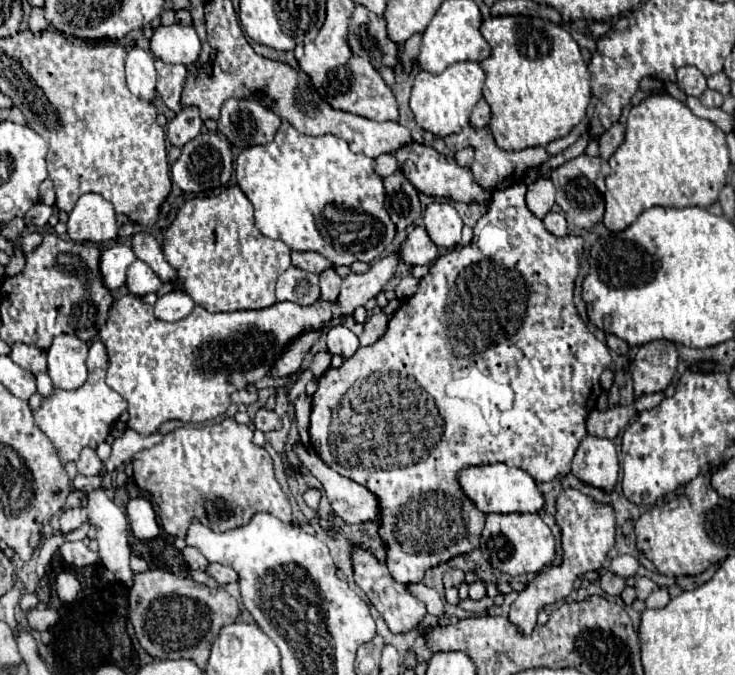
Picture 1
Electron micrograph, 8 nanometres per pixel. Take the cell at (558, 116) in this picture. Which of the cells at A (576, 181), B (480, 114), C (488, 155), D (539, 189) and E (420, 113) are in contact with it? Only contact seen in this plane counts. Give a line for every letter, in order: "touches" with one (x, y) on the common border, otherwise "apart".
A: apart
B: touches (490, 109)
C: touches (509, 150)
D: apart
E: touches (484, 79)

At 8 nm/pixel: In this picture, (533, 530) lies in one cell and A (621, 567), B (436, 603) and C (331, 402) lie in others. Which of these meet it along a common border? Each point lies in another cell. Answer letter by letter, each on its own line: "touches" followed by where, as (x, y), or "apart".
A: apart
B: apart
C: touches (481, 531)

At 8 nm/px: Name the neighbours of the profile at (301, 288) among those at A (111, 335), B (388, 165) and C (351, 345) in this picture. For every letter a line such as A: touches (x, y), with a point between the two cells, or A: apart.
A: touches (298, 303)
B: apart
C: apart

